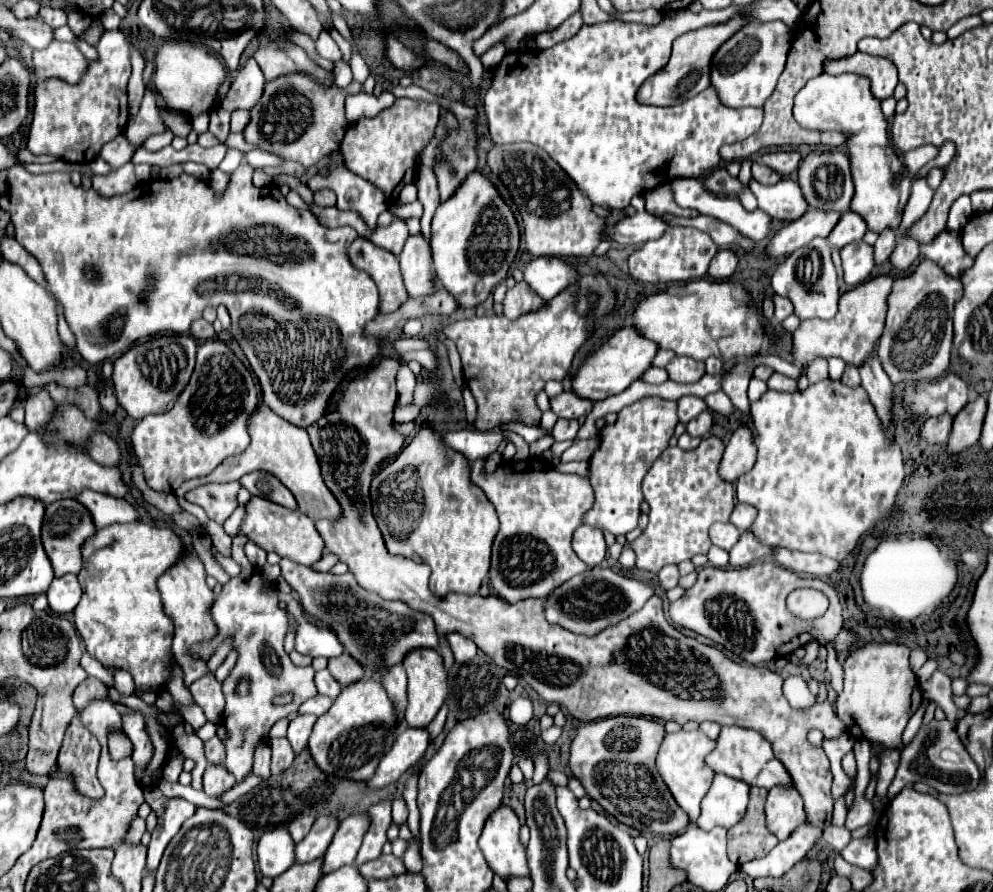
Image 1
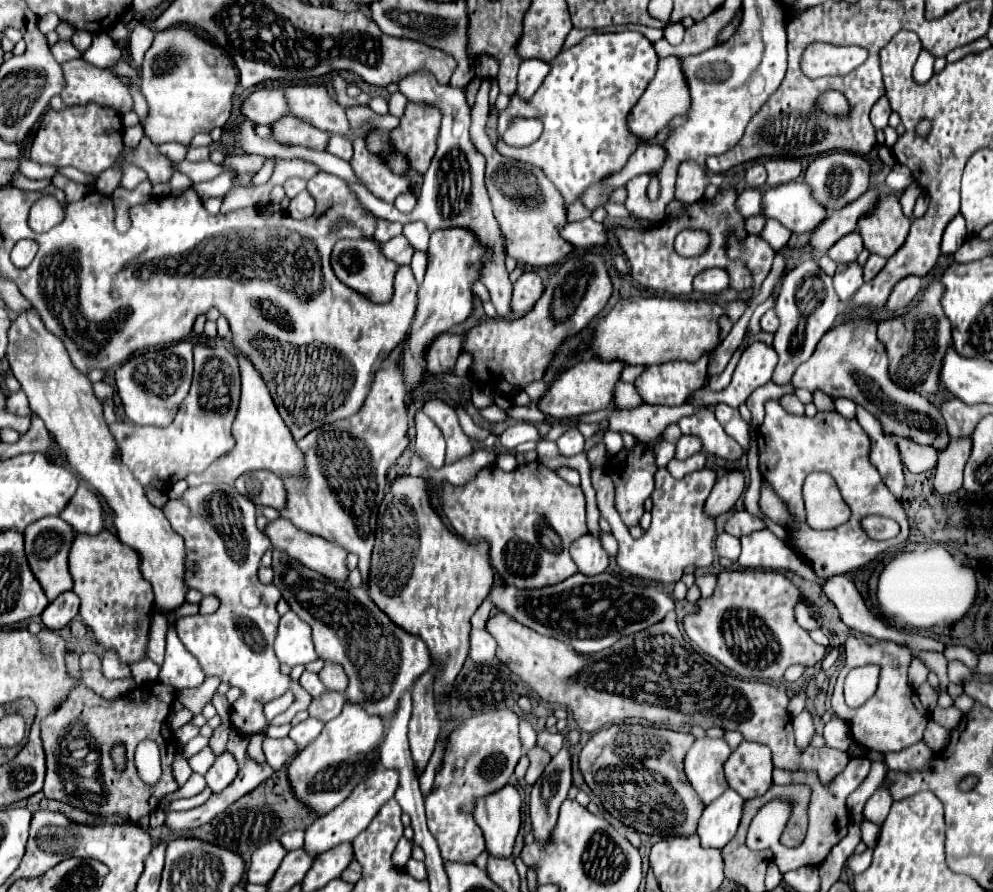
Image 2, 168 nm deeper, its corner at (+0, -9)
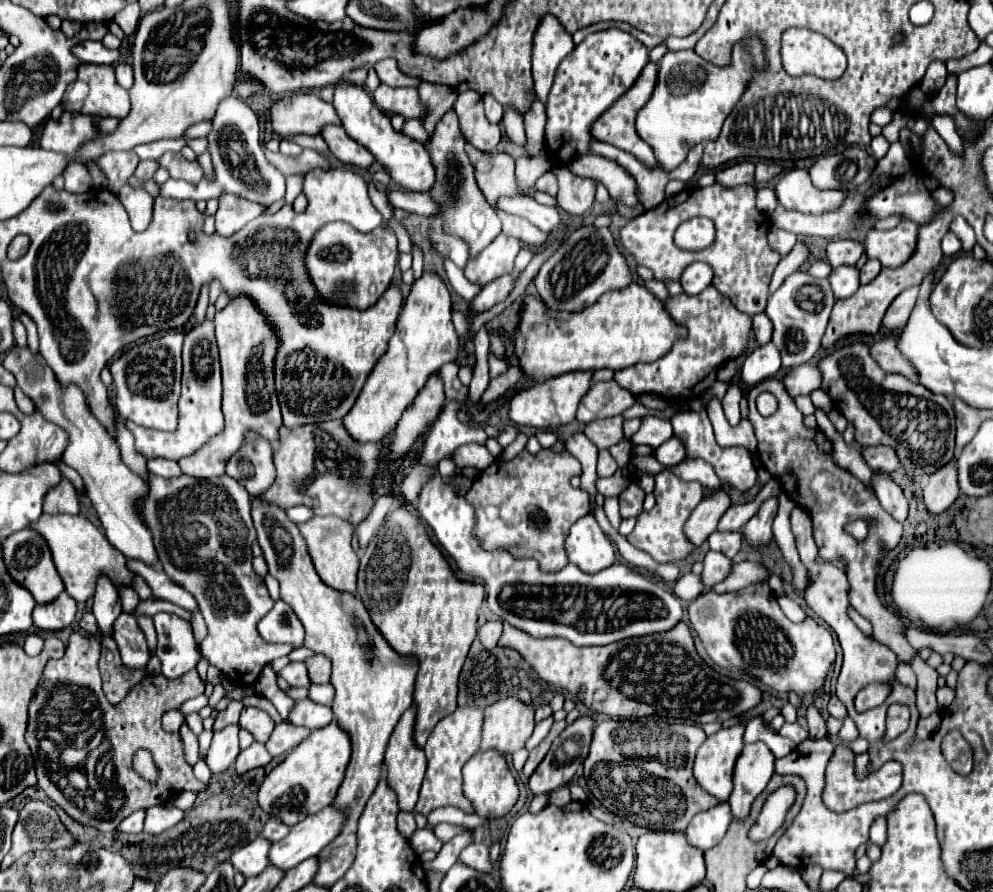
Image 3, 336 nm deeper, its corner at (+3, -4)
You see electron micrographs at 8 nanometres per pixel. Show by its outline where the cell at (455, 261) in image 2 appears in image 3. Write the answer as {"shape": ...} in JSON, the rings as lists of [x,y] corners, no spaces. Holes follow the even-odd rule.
{"shape":[[[425,272],[411,288],[411,294],[407,298],[407,304],[403,306],[403,312],[397,320],[397,330],[389,340],[389,350],[387,354],[381,358],[381,362],[377,362],[377,366],[373,368],[373,372],[369,374],[357,402],[353,404],[353,410],[343,418],[343,426],[349,432],[349,436],[357,442],[379,442],[383,440],[399,422],[405,406],[409,406],[417,392],[425,386],[427,378],[439,370],[443,364],[447,362],[455,362],[457,366],[469,366],[475,368],[475,356],[467,352],[465,344],[459,342],[459,336],[453,328],[451,322],[451,296],[447,286],[443,284],[443,280],[435,274],[435,272]]]}

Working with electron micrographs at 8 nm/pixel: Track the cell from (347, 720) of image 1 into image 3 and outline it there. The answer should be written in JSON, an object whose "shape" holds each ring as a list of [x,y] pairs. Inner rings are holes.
{"shape":[[[331,722],[325,728],[319,728],[309,734],[291,754],[275,766],[259,788],[259,806],[273,818],[279,818],[283,824],[293,826],[301,822],[309,814],[317,814],[325,806],[329,806],[343,782],[345,768],[351,758],[349,736]]]}

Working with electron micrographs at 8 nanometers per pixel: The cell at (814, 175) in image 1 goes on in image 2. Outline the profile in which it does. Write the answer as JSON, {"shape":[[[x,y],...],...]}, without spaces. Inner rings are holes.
{"shape":[[[832,151],[816,157],[804,175],[804,181],[812,187],[812,197],[826,209],[826,211],[836,211],[840,207],[846,207],[848,203],[856,201],[866,189],[868,189],[868,175],[870,175],[870,165],[860,157],[844,151]]]}

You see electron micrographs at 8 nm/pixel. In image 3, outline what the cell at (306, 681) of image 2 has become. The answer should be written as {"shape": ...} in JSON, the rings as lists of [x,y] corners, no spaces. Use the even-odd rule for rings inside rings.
{"shape":[[[289,662],[281,672],[277,672],[277,676],[287,680],[293,688],[299,688],[299,686],[309,688],[311,686],[309,676],[307,676],[307,668],[303,662]]]}

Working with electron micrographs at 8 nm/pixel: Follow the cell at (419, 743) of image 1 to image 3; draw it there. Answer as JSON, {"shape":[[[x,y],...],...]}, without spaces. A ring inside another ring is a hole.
{"shape":[[[333,806],[323,808],[319,814],[307,816],[297,822],[283,840],[271,844],[269,864],[279,870],[291,870],[303,860],[317,856],[341,832],[343,824],[345,816]]]}

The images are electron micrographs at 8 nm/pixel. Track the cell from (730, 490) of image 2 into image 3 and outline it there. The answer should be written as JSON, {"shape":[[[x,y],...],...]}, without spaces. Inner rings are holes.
{"shape":[[[721,490],[717,494],[711,494],[707,500],[701,500],[701,504],[691,512],[689,520],[685,522],[685,536],[689,542],[693,542],[695,548],[699,548],[709,538],[709,534],[717,530],[717,522],[729,506],[731,500]]]}

